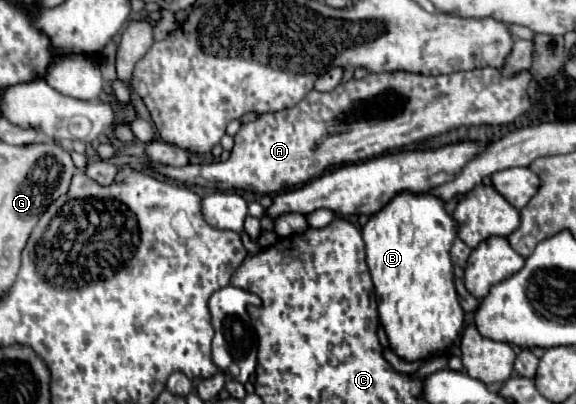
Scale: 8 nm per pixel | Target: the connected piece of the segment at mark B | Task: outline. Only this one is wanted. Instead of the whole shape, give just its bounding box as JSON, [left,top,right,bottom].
[362,193,464,363]

